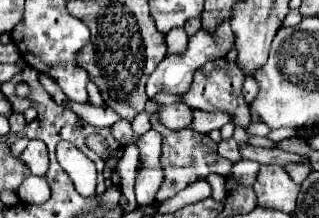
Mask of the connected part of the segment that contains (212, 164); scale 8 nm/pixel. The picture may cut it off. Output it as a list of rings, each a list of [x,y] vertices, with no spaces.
[[[156,114],[150,116],[150,124],[152,124],[152,128],[154,128],[156,132],[162,134],[161,164],[164,166],[164,172],[166,172],[164,184],[162,184],[162,188],[160,188],[158,194],[156,194],[156,200],[158,200],[158,202],[164,202],[164,200],[172,198],[172,196],[178,194],[180,190],[184,190],[188,184],[206,178],[210,172],[216,172],[216,174],[220,174],[220,176],[230,176],[234,162],[224,160],[224,158],[218,156],[218,152],[216,152],[216,142],[214,142],[208,134],[196,132],[196,130],[192,130],[192,128],[182,128],[182,130],[178,130],[178,132],[168,130],[168,128],[164,128],[164,124],[160,124],[160,120],[158,120]]]

